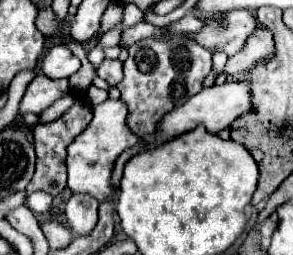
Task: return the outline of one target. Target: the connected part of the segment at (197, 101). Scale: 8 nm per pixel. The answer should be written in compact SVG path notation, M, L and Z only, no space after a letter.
M228 81L224 85L212 85L208 89L202 89L198 95L190 97L190 101L186 101L186 105L172 109L172 113L168 113L158 123L156 135L160 141L166 141L166 139L178 137L186 131L192 131L198 125L204 125L210 133L220 133L222 129L230 127L236 119L240 119L250 109L252 109L252 89L246 81Z

